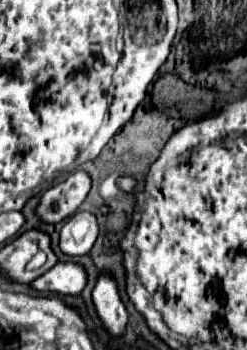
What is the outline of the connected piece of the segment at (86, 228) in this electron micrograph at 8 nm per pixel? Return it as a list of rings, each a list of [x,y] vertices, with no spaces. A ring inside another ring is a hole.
[[[77,211],[63,225],[61,229],[63,241],[59,241],[59,247],[65,255],[71,255],[71,257],[85,255],[91,251],[97,235],[99,235],[99,227],[97,227],[95,215],[89,211]]]

